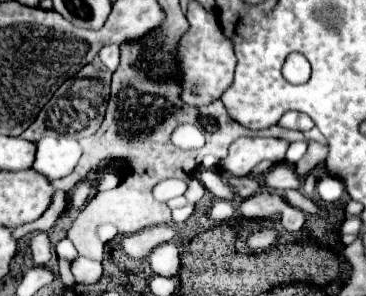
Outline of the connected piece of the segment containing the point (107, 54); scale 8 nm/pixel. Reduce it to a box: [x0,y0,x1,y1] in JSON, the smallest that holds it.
[100,44,120,70]

